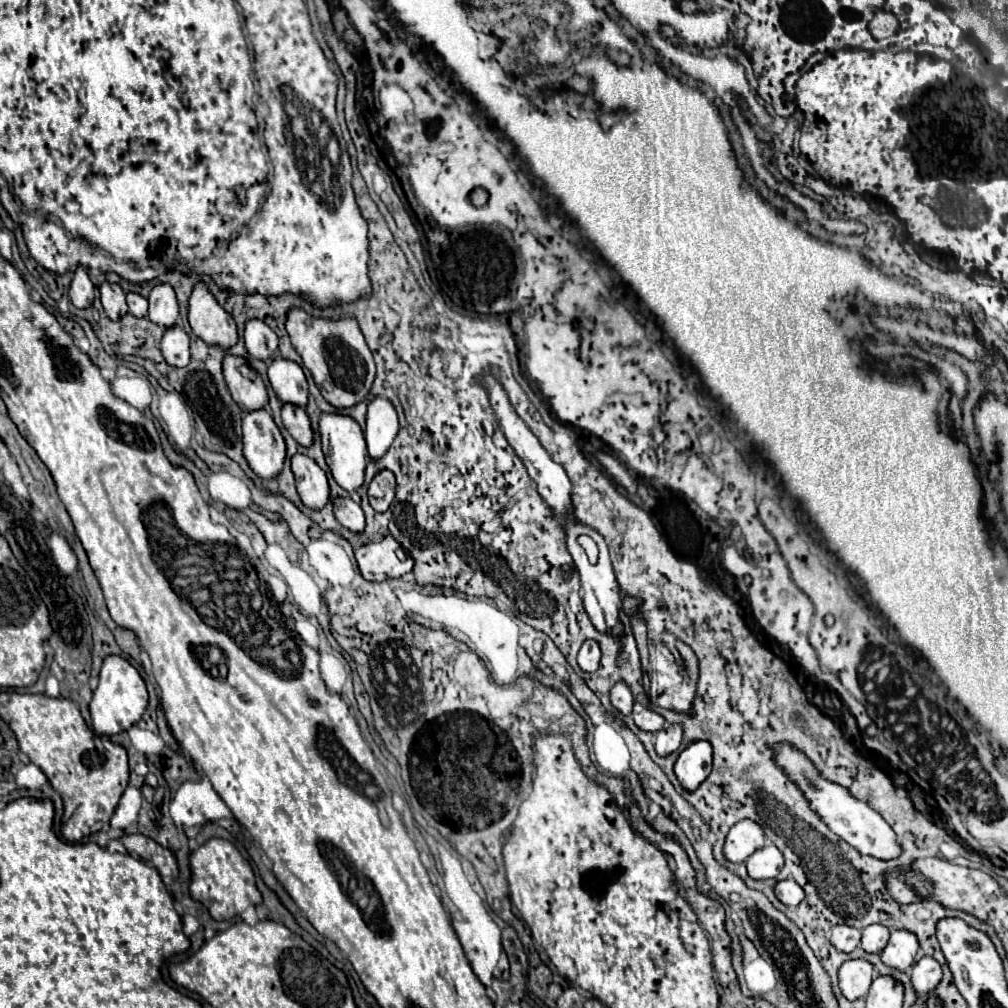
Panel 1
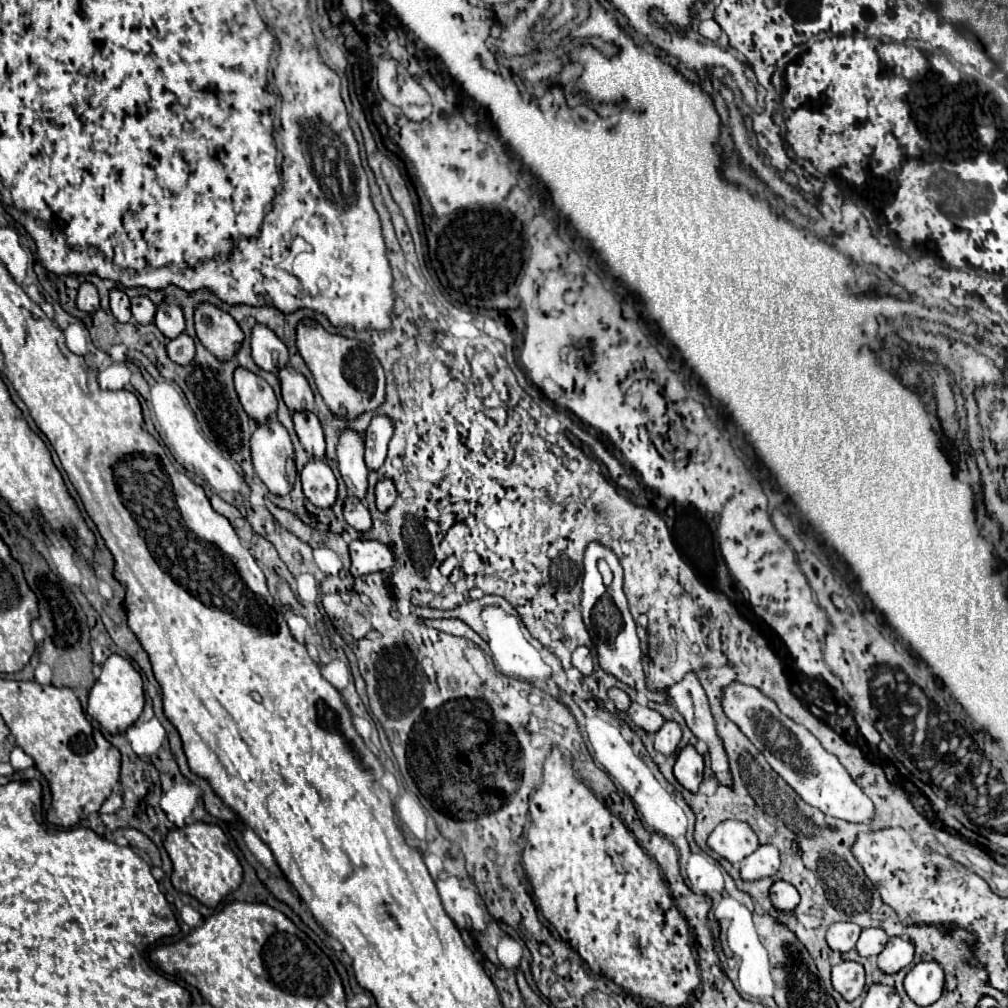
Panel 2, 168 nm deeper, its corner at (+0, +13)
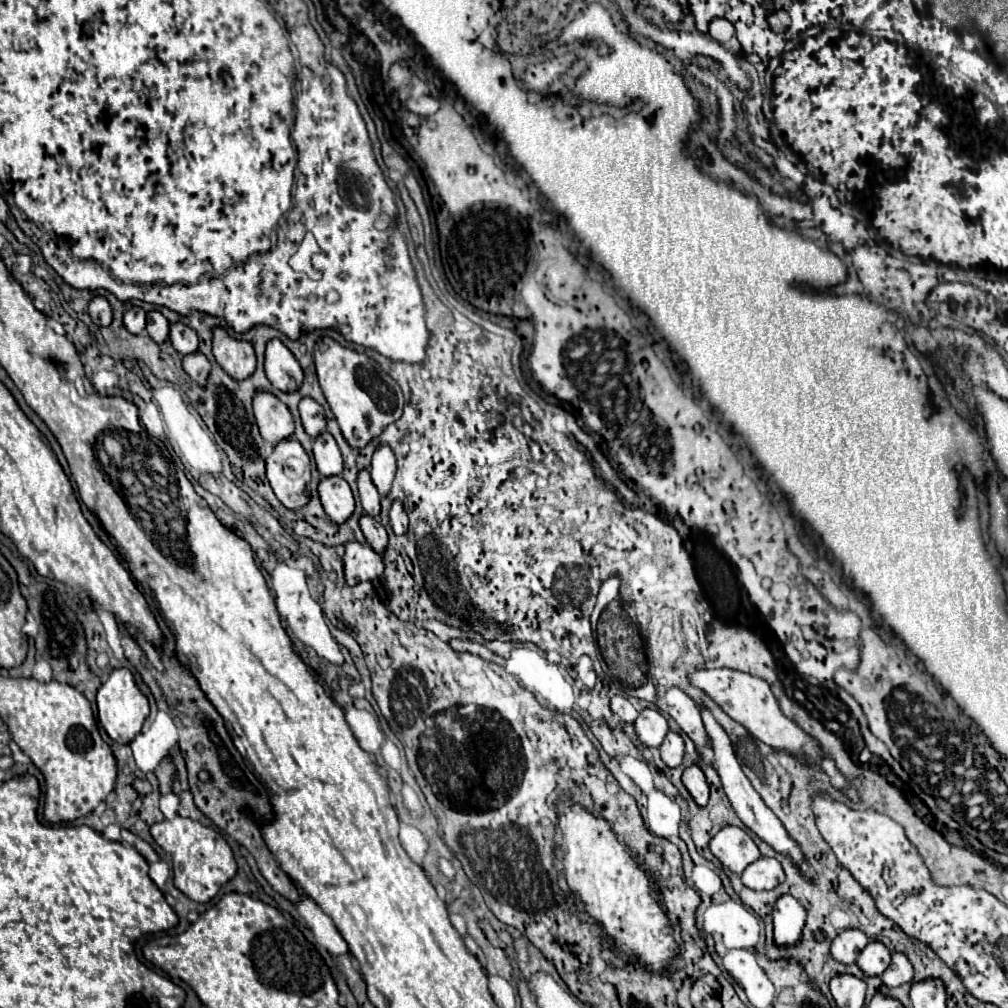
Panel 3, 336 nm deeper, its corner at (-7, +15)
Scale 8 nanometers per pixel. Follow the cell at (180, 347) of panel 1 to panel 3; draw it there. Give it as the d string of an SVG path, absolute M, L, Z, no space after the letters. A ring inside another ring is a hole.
M192 353L192 357L184 357L182 365L184 365L184 371L188 373L188 377L196 385L200 385L200 387L206 385L208 375L210 375L210 363L202 353Z

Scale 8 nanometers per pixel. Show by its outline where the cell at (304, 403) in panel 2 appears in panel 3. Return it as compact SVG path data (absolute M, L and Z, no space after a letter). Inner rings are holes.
M304 397L300 401L300 417L302 417L304 431L308 433L310 439L316 439L320 433L326 431L324 409L316 401L312 401L310 397Z

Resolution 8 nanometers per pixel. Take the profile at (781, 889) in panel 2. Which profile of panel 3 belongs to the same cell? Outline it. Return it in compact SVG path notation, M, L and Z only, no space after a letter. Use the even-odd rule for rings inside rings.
M782 895L772 909L772 917L774 917L774 943L784 947L798 945L806 923L806 909L792 895Z

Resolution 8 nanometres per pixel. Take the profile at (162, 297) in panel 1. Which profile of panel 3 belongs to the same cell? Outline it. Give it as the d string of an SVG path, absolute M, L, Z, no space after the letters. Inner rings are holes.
M182 323L170 325L170 343L180 355L190 355L190 353L198 351L198 337L196 337L196 333L190 327L182 325Z

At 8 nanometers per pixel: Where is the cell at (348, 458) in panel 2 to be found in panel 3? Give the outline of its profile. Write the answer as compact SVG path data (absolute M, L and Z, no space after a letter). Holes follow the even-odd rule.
M362 471L358 475L358 489L360 489L360 501L362 501L366 515L376 519L380 515L380 495L376 493L376 487L372 485L368 471Z

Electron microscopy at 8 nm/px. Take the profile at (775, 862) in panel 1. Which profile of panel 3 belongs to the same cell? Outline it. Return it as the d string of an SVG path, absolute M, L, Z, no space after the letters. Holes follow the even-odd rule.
M760 857L752 865L744 869L740 875L740 881L754 891L770 891L778 887L784 881L784 871L782 865L776 859L770 857Z

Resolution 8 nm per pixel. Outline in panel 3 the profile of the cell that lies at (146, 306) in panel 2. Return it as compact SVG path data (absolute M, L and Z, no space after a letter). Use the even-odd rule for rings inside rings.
M150 311L148 313L146 333L152 337L154 343L158 343L158 345L166 343L168 337L170 337L170 323L168 323L168 319L162 313L158 313L158 311Z

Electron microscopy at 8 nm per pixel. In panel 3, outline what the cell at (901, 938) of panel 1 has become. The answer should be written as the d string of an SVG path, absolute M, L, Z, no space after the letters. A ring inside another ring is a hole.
M894 953L890 967L882 975L882 983L886 987L900 987L904 983L910 983L912 977L914 977L914 971L910 961L902 953Z

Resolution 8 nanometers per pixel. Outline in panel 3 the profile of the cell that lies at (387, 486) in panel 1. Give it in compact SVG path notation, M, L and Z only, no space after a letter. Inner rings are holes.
M394 501L392 503L392 509L390 509L390 525L392 525L392 531L396 535L404 535L408 531L408 515L402 507L400 501Z

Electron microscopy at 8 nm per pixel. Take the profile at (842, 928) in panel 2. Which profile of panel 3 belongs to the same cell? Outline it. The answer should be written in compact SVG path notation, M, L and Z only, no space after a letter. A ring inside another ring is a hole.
M846 929L832 941L830 953L838 963L852 965L860 955L860 951L866 947L866 943L868 943L868 937L864 937L860 929Z

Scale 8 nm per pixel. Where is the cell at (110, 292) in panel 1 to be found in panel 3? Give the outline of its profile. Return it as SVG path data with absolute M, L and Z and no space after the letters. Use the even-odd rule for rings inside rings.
M132 307L130 311L126 311L124 315L124 325L130 333L140 335L146 329L146 313L140 307Z

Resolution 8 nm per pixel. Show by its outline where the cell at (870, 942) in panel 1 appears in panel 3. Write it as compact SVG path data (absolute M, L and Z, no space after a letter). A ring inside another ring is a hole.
M870 941L864 951L858 955L856 965L862 969L864 975L868 977L880 977L888 965L890 965L890 953L888 949L884 949L884 945L880 945L878 941Z

